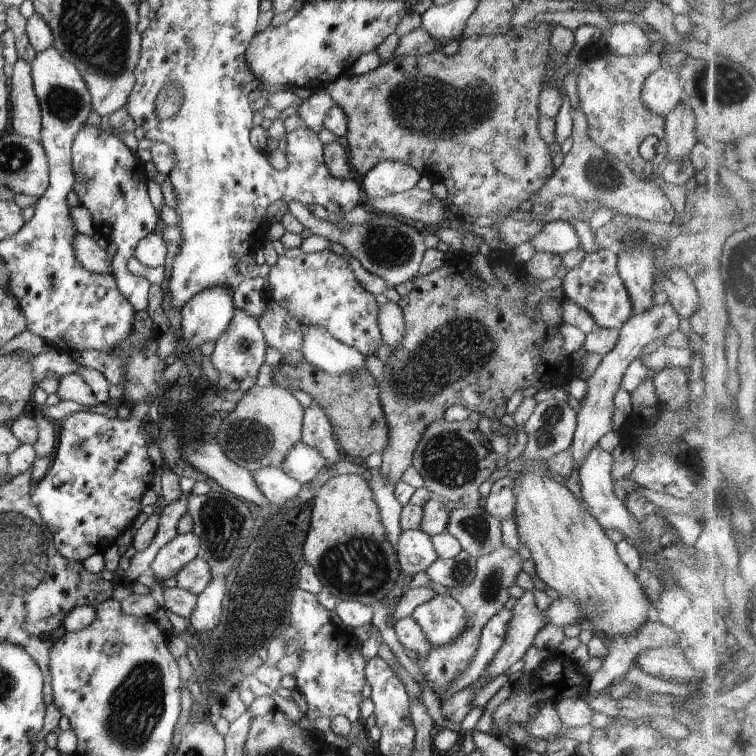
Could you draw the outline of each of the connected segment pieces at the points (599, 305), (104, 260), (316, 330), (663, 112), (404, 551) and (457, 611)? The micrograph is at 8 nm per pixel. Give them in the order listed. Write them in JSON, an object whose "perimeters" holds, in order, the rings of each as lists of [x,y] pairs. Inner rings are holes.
{"perimeters":[[[[610,249],[586,253],[580,264],[564,276],[559,290],[566,299],[589,312],[597,327],[619,331],[633,312],[628,291],[617,269],[617,262],[618,253]]],[[[77,234],[72,241],[76,258],[80,264],[90,272],[110,273],[111,262],[106,249],[100,248],[92,237],[85,234]]],[[[302,325],[304,360],[331,375],[343,375],[365,367],[366,357],[354,347],[336,340],[325,328]]],[[[663,65],[652,71],[642,85],[641,99],[648,110],[665,117],[684,99],[676,70]]],[[[420,529],[402,531],[395,553],[400,573],[410,580],[417,572],[426,570],[439,556],[434,550],[431,536]]],[[[436,595],[418,605],[411,617],[422,628],[433,647],[450,644],[467,627],[465,608],[450,595]]]]}

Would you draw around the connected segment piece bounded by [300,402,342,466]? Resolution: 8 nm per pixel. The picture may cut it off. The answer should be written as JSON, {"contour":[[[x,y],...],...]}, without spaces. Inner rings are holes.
{"contour":[[[313,402],[303,414],[300,441],[306,446],[316,449],[326,459],[328,466],[333,466],[342,458],[338,444],[334,440],[330,419],[316,402]]]}

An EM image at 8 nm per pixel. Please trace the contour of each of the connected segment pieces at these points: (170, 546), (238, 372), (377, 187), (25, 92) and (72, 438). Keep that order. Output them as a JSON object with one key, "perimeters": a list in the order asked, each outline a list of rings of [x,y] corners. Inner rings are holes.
{"perimeters":[[[[193,531],[178,533],[158,551],[149,566],[149,573],[160,583],[174,578],[187,562],[197,556],[200,543],[200,537]]],[[[236,309],[228,328],[215,340],[215,349],[210,358],[218,372],[227,372],[246,385],[256,379],[267,348],[258,319],[245,310]]],[[[387,160],[380,161],[363,177],[358,178],[365,199],[371,199],[410,190],[416,187],[421,174],[410,165]]],[[[18,58],[14,63],[9,92],[10,126],[21,137],[38,141],[41,135],[41,108],[33,89],[31,66]]],[[[79,411],[72,413],[69,417],[64,418],[58,422],[58,440],[56,450],[52,454],[52,466],[48,468],[44,478],[38,482],[34,482],[34,487],[31,490],[31,499],[34,506],[39,510],[42,522],[44,526],[47,526],[47,530],[51,533],[52,542],[55,549],[68,560],[81,563],[84,559],[87,559],[92,555],[103,555],[110,546],[115,544],[116,539],[122,532],[131,529],[131,525],[136,517],[145,510],[140,505],[142,495],[146,490],[152,486],[152,479],[155,473],[155,464],[148,458],[147,443],[142,434],[142,426],[146,424],[147,420],[140,420],[140,418],[127,418],[120,419],[118,416],[109,417],[94,411]]]]}

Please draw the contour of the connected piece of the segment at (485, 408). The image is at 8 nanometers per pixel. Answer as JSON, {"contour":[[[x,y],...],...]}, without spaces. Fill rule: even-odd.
{"contour":[[[506,251],[504,256],[500,254],[500,258],[494,262],[498,262],[497,275],[501,283],[496,286],[490,286],[481,280],[481,278],[475,274],[474,269],[470,266],[469,257],[459,255],[452,256],[446,264],[442,265],[439,269],[433,270],[426,276],[417,275],[413,278],[413,288],[408,294],[400,297],[397,302],[400,308],[403,310],[403,317],[405,320],[405,335],[402,339],[402,344],[398,345],[385,363],[385,369],[381,376],[381,381],[378,383],[379,390],[379,402],[382,403],[385,419],[388,425],[388,442],[386,448],[382,453],[382,464],[377,470],[380,474],[394,486],[400,481],[400,477],[404,474],[404,471],[411,466],[413,461],[413,454],[424,434],[424,431],[434,422],[443,418],[443,414],[452,405],[460,405],[467,408],[470,412],[478,412],[481,416],[487,416],[490,420],[500,420],[504,416],[505,406],[507,405],[507,399],[518,390],[525,390],[526,388],[533,386],[538,390],[550,389],[554,386],[564,386],[564,384],[572,378],[572,364],[570,356],[566,357],[562,355],[563,338],[560,334],[558,326],[552,327],[546,324],[542,318],[540,318],[539,308],[536,306],[534,309],[528,309],[525,306],[525,298],[530,293],[526,291],[534,280],[526,273],[525,265],[523,263],[516,263],[512,260],[510,251]]]}

